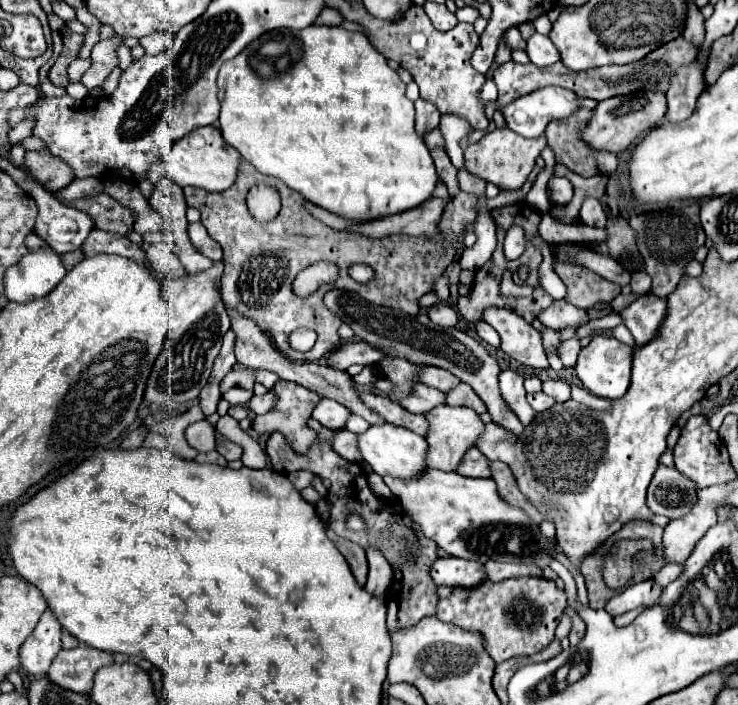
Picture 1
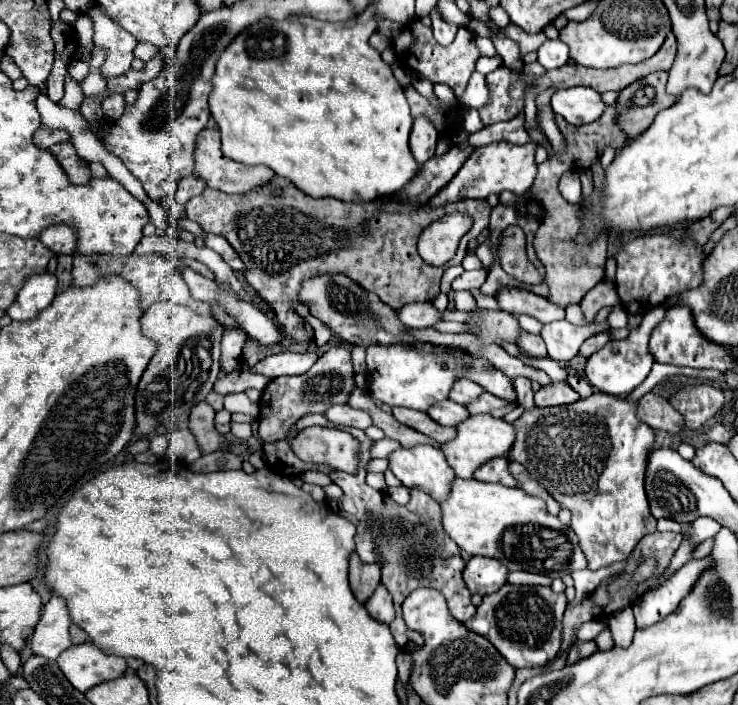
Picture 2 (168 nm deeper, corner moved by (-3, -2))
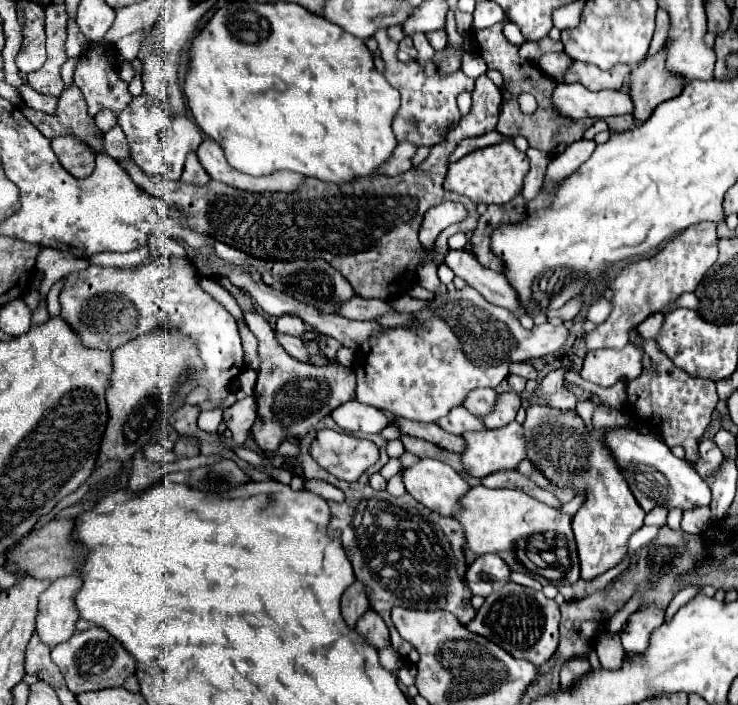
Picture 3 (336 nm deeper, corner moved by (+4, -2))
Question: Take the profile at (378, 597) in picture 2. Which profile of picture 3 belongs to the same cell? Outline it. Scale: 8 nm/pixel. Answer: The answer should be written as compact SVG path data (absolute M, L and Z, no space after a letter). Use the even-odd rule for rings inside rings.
M369 610L365 616L361 616L355 630L377 650L383 650L389 646L389 630L387 630L385 622L381 620L381 616L377 616L373 610Z

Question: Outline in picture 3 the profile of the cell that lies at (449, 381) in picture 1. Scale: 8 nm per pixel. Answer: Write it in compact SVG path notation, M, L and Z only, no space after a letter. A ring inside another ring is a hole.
M477 388L473 390L467 400L463 402L463 406L477 418L481 416L487 416L489 412L493 412L493 404L497 402L497 390L493 388Z

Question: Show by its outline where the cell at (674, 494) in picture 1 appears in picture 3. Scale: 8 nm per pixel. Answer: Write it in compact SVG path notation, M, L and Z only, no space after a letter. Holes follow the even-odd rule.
M617 428L605 432L605 446L613 452L613 460L629 484L639 506L649 512L655 506L667 506L691 510L695 506L709 506L711 490L709 484L695 472L687 460L679 460L671 454L669 446L651 434L641 434L637 428Z

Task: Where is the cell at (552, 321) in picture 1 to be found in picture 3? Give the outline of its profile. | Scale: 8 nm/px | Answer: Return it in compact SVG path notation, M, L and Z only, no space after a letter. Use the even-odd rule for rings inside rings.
M447 250L445 264L455 272L455 276L463 278L471 288L483 294L485 300L497 306L505 306L511 312L517 312L517 308L521 308L517 292L513 292L505 276L481 266L469 250Z

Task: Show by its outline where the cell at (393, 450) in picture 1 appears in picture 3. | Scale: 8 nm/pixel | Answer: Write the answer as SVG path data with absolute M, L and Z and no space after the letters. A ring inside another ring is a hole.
M431 458L407 468L403 482L409 494L441 516L455 516L461 510L461 496L471 488L451 466Z

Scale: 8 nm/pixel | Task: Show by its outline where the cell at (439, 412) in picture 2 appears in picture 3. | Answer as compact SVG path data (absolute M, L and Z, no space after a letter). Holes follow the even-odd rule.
M463 406L453 408L453 410L449 412L449 416L441 418L437 424L439 424L445 432L449 432L449 434L459 434L459 436L465 434L465 432L483 432L483 430L487 430L485 424L483 424L477 416L469 414Z

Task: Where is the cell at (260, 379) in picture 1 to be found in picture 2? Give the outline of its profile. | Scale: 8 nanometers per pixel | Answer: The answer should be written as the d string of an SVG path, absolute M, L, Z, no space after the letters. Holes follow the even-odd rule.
M240 364L234 372L226 374L222 380L218 380L214 384L214 390L218 394L230 394L230 392L246 392L248 388L256 388L256 390L264 390L268 386L268 378L264 374L252 372L250 366Z

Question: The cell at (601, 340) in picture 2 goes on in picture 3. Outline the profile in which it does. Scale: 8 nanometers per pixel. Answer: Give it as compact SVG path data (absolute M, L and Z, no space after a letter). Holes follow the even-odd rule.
M715 222L693 224L665 244L665 248L661 248L653 258L627 264L611 284L611 290L615 292L613 312L607 322L587 334L587 348L625 348L625 344L629 344L629 330L637 328L651 314L667 312L669 304L673 304L683 292L695 292L705 272L717 260L719 238L715 236L715 226Z

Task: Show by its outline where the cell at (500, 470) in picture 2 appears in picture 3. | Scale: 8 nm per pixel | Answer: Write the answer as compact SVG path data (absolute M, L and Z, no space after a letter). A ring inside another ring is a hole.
M505 470L505 472L497 472L497 474L491 474L491 476L485 476L483 480L483 486L487 488L519 488L519 490L525 490L529 496L553 506L553 508L561 508L563 504L557 500L557 496L553 496L553 492L547 492L543 488L539 488L533 480L529 480L525 474L517 472L517 470Z

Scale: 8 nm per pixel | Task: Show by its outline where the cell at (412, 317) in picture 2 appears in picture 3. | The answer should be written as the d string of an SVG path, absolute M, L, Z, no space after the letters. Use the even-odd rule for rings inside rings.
M353 296L349 300L345 300L345 304L341 304L335 314L349 318L349 320L375 320L377 316L389 312L389 304L385 300L367 300L367 298L359 298Z

